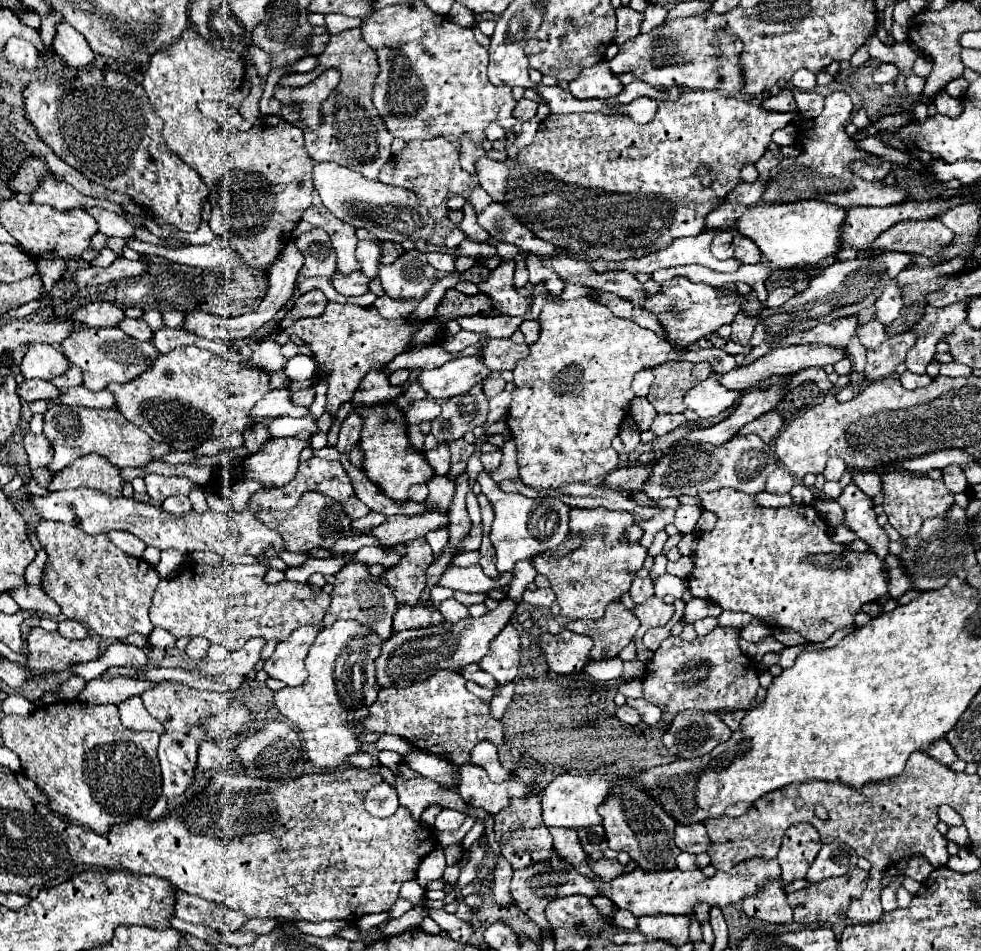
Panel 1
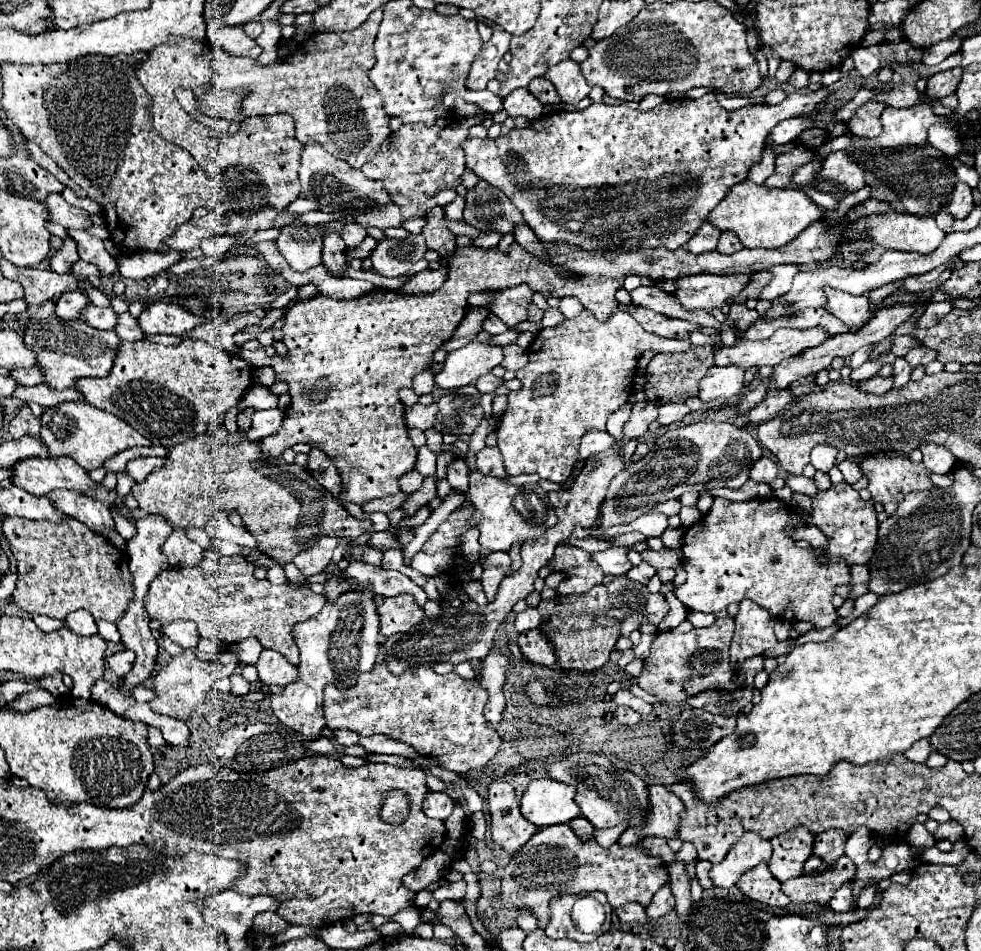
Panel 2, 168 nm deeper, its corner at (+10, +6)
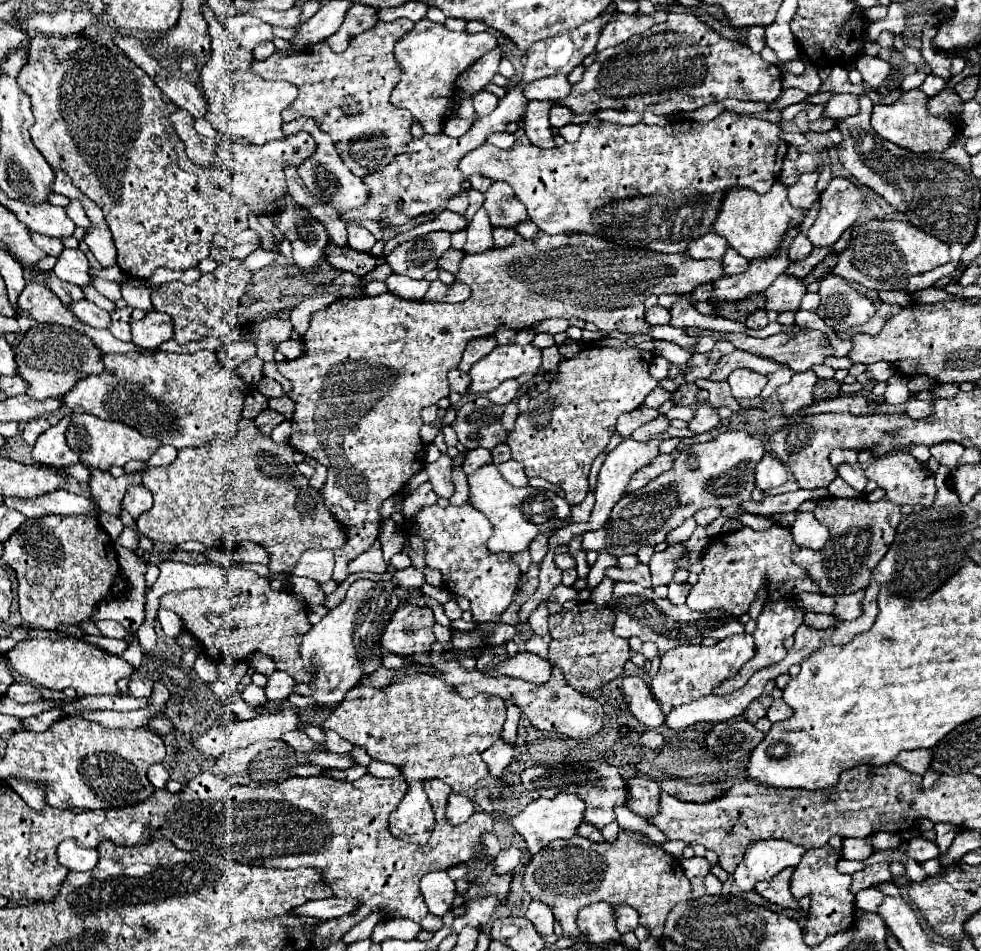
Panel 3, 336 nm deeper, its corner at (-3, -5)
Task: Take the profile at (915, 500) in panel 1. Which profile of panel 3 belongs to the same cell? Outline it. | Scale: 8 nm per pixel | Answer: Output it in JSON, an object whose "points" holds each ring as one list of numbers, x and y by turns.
{"points":[[892,452,882,458,876,458,866,466,868,480,874,480,880,488,886,490,886,500,894,504,910,504,910,506,930,506,934,502,936,486,934,474,922,462,918,462,910,452]]}

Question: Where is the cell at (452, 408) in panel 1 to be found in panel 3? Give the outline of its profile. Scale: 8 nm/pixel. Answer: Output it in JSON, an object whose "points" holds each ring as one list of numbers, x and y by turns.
{"points":[[484,396,470,398,456,410,456,420,452,424,460,444,464,444,468,450,492,450,494,446,506,442,506,430,500,424,502,412,504,406,492,404,492,400]]}

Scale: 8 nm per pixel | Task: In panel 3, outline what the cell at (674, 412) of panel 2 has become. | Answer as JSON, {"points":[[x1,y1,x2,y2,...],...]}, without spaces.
{"points":[[702,406,696,410,694,418,688,422,688,430,700,434,700,432,708,432,712,428,716,428,720,424,720,416,716,412,716,408,712,406]]}

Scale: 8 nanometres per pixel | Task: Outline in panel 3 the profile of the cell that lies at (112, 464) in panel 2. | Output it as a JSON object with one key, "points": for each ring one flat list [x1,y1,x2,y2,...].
{"points":[[81,463,67,466,64,468,64,472,68,477,71,476,80,483,89,482,90,480,90,471]]}

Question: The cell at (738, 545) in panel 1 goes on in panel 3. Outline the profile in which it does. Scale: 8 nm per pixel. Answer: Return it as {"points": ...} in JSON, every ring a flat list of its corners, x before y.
{"points":[[772,524,768,530,752,530,750,526,742,526,736,532,726,532,710,538,708,548,702,552,702,572,698,574,698,582,692,586,686,606,696,612,724,610,730,616,738,618,748,612,750,604,758,598,762,588,768,588,764,606,776,604,776,600,784,600,780,594,780,586,788,580,804,580,808,572,792,562,792,534,790,528]]}

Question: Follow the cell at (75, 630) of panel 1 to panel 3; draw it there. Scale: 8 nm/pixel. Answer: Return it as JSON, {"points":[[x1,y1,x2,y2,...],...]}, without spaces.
{"points":[[98,620,96,626,98,626,98,630,100,630,102,636,110,636,110,638,126,638,126,634,128,634,126,628,124,628,120,622,116,622,116,620]]}

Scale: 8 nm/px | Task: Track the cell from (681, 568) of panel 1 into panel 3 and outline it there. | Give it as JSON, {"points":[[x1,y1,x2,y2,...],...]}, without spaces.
{"points":[[638,564,636,568,622,570,622,572,618,572,618,568,612,568,612,570,606,572,606,576,610,576,614,582,626,580,626,582,636,582,640,586,652,586,650,584,650,568,648,568,648,564]]}

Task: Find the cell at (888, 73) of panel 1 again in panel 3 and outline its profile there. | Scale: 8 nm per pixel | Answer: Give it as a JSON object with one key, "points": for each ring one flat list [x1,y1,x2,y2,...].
{"points":[[860,56,856,60,856,68,860,70,864,82,870,86,870,88,880,88,880,84,890,76,890,64,882,58,874,58,874,56]]}

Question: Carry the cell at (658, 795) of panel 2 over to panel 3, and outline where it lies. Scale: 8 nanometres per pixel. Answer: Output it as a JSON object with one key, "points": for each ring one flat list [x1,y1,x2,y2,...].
{"points":[[632,778,632,780,626,780,626,784,630,790,628,808,634,814,650,820,658,810,658,798,660,798,658,784,646,778]]}

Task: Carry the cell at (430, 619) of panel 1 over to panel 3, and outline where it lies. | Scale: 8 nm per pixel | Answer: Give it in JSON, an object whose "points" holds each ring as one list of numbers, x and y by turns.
{"points":[[400,606,382,634,382,650,400,656,430,652,436,642,432,634,434,622,434,614,428,606]]}

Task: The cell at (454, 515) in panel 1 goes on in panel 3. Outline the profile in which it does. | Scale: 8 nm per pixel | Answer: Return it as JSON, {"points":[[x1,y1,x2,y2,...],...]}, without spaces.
{"points":[[486,448,470,450,470,454,466,456,466,460,464,460,464,464,462,464,462,472,464,472,466,476,470,476,470,474,472,474,472,472,476,472,480,466,484,466,484,464,492,462,490,458,492,458,492,456,490,456,490,452,488,452]]}

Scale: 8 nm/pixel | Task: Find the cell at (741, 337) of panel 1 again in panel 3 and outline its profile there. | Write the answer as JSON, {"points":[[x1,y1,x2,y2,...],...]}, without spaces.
{"points":[[756,310,754,314,748,316,746,320,746,326,752,328,752,330,758,330,758,328,764,328,768,324,768,318,766,318,766,310]]}

